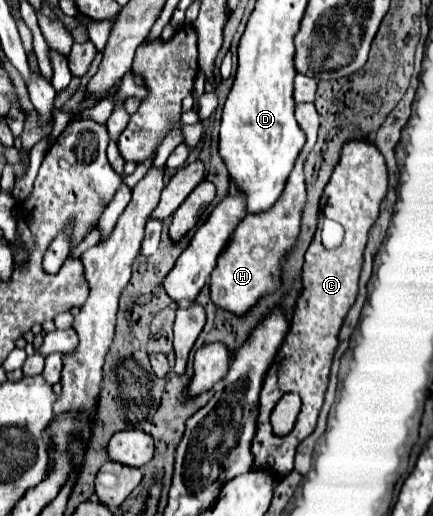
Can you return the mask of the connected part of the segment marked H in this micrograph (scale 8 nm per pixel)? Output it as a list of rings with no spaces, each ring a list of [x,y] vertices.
[[[298,103],[296,105],[296,121],[300,129],[306,133],[308,141],[300,151],[296,165],[286,181],[286,187],[280,199],[268,209],[260,213],[248,213],[236,231],[232,233],[228,245],[218,257],[218,265],[210,277],[210,299],[216,307],[232,311],[236,315],[244,315],[262,295],[274,291],[278,287],[278,267],[280,259],[294,247],[294,241],[300,231],[300,213],[306,201],[306,187],[304,187],[304,173],[302,165],[316,143],[318,133],[318,111],[314,103]]]

